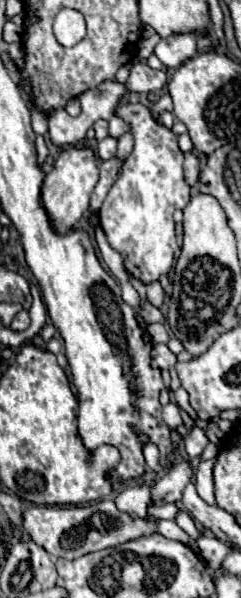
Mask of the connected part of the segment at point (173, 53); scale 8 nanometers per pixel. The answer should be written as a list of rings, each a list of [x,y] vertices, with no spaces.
[[[187,32],[163,38],[155,46],[155,54],[167,68],[177,68],[197,54],[197,34]]]

